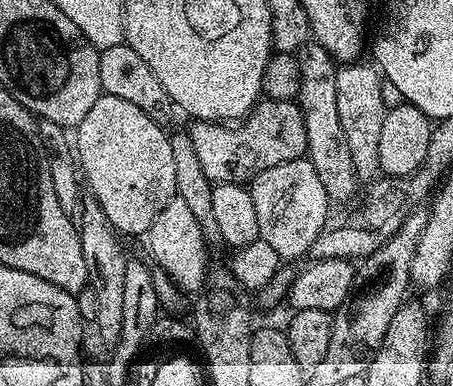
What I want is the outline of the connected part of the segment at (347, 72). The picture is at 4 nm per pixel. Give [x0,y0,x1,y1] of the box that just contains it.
[337,62,388,182]

